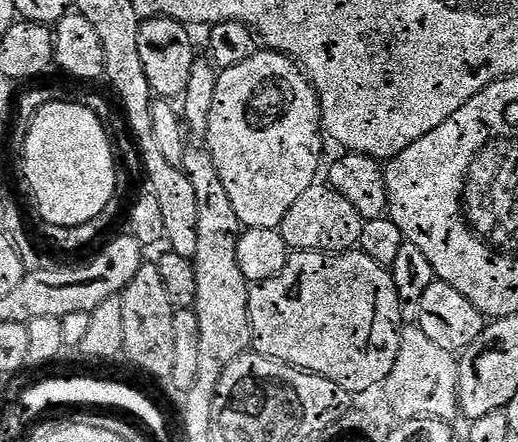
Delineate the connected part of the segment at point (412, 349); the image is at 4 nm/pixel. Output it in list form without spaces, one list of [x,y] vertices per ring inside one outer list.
[[[407,325],[402,330],[402,343],[397,353],[388,375],[384,381],[387,393],[397,406],[395,412],[401,413],[408,421],[417,421],[421,417],[427,415],[429,417],[437,417],[439,419],[453,419],[459,415],[458,404],[458,388],[457,380],[459,378],[460,362],[455,361],[456,356],[441,346],[435,345],[433,341],[425,333],[423,333],[419,325]]]

